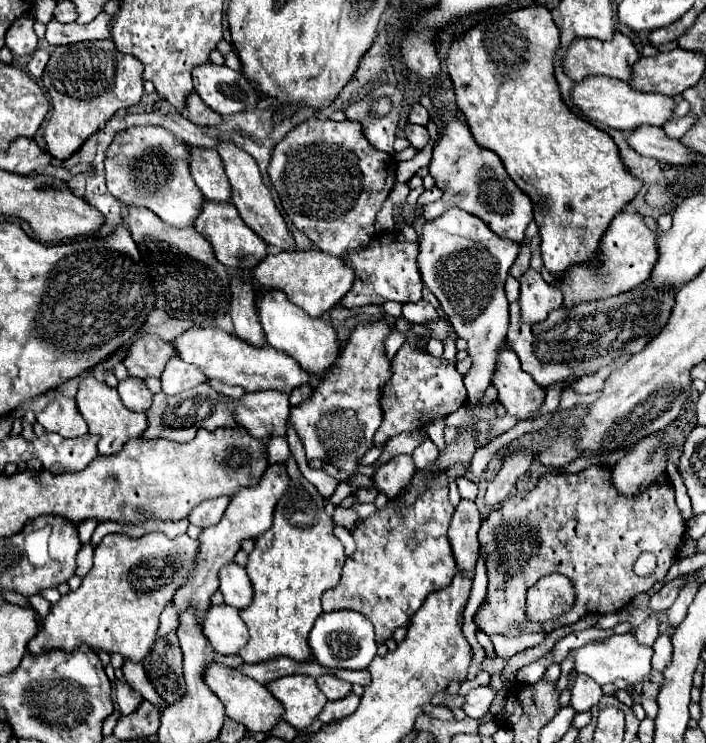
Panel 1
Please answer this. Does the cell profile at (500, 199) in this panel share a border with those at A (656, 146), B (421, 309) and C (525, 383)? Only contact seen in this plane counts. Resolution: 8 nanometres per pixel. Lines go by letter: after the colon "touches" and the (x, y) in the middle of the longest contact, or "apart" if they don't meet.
A: apart
B: apart
C: apart

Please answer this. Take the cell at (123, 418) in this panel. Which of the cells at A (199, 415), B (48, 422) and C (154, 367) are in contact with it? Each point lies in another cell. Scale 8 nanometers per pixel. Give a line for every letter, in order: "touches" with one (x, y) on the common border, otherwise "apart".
A: touches (147, 423)
B: touches (81, 415)
C: apart

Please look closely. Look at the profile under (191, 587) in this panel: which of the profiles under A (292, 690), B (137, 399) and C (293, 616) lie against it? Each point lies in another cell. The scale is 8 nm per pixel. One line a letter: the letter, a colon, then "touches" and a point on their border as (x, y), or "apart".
A: apart
B: apart
C: touches (273, 511)

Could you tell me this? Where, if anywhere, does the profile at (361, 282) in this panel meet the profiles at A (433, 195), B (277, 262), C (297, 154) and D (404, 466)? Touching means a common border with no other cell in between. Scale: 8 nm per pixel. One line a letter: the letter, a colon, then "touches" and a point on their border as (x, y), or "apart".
A: apart
B: touches (354, 278)
C: touches (361, 249)
D: apart

